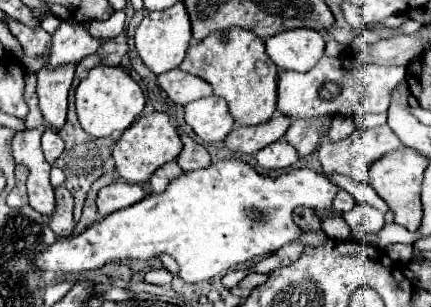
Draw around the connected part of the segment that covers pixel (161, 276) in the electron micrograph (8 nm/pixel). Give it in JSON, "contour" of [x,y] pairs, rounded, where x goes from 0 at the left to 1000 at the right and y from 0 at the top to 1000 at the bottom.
{"contour":[[[362,873],[362,879],[348,879],[339,893],[339,919],[348,919],[348,925],[376,925],[376,932],[394,932],[399,906],[404,899],[385,873]]]}

